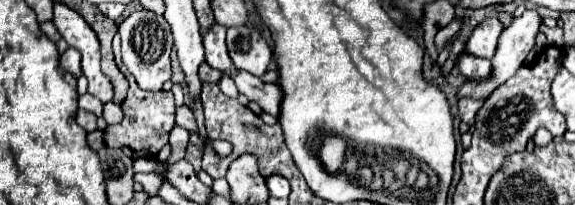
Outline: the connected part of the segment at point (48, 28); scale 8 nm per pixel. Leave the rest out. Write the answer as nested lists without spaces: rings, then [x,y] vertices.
[[[45,21],[45,23],[41,23],[39,27],[41,27],[41,31],[43,31],[43,33],[45,33],[45,35],[47,35],[47,37],[49,37],[57,47],[59,47],[59,53],[63,53],[63,51],[67,49],[65,39],[59,35],[59,31],[55,29],[55,25],[53,25],[51,21]]]

